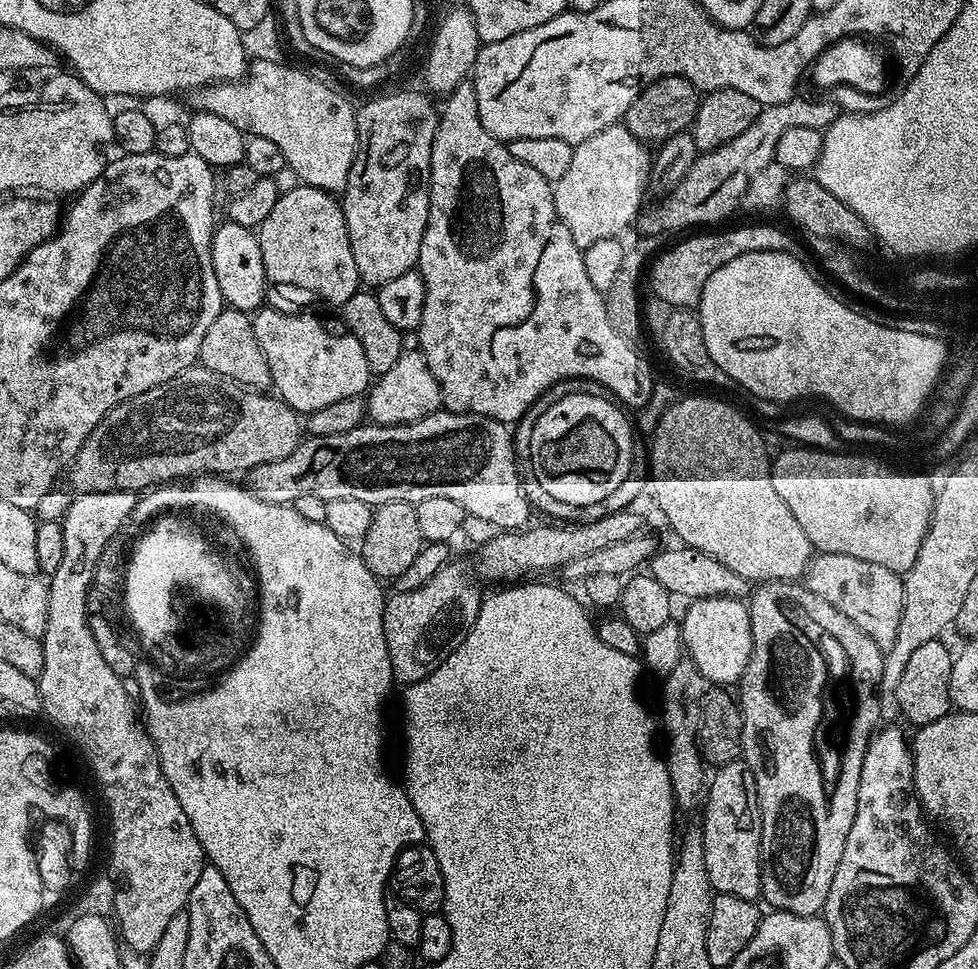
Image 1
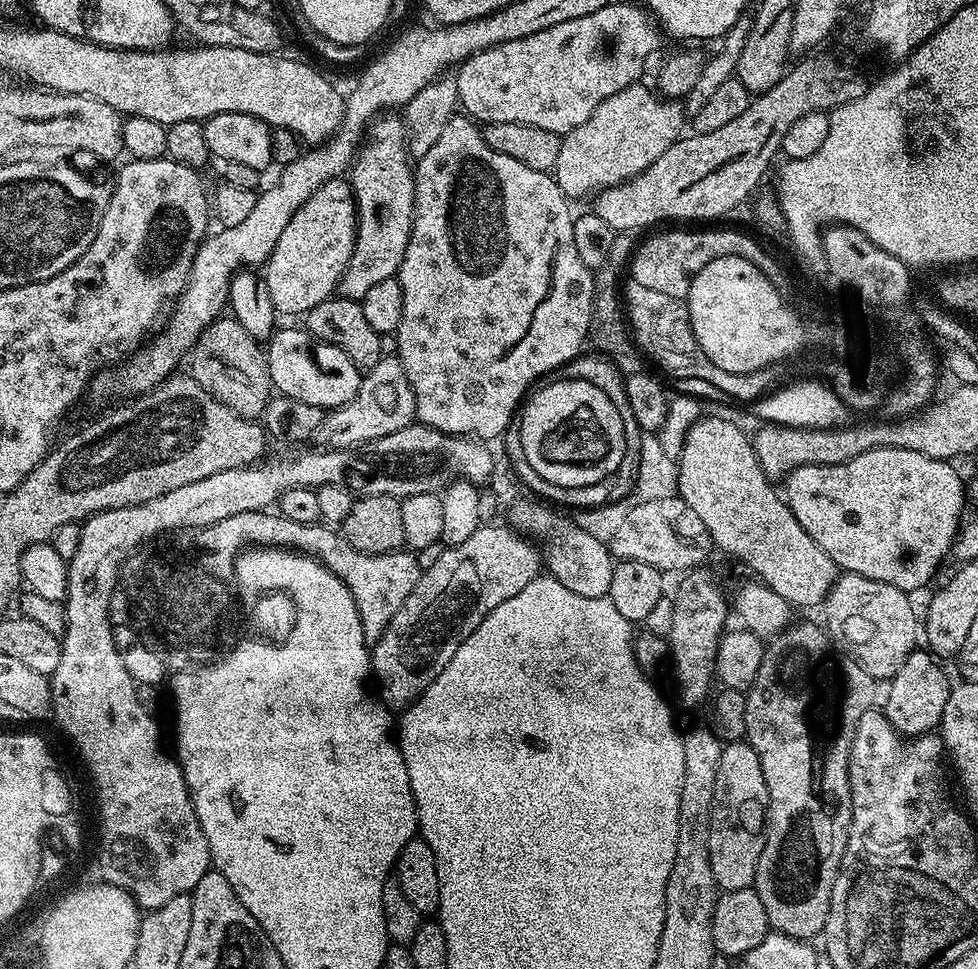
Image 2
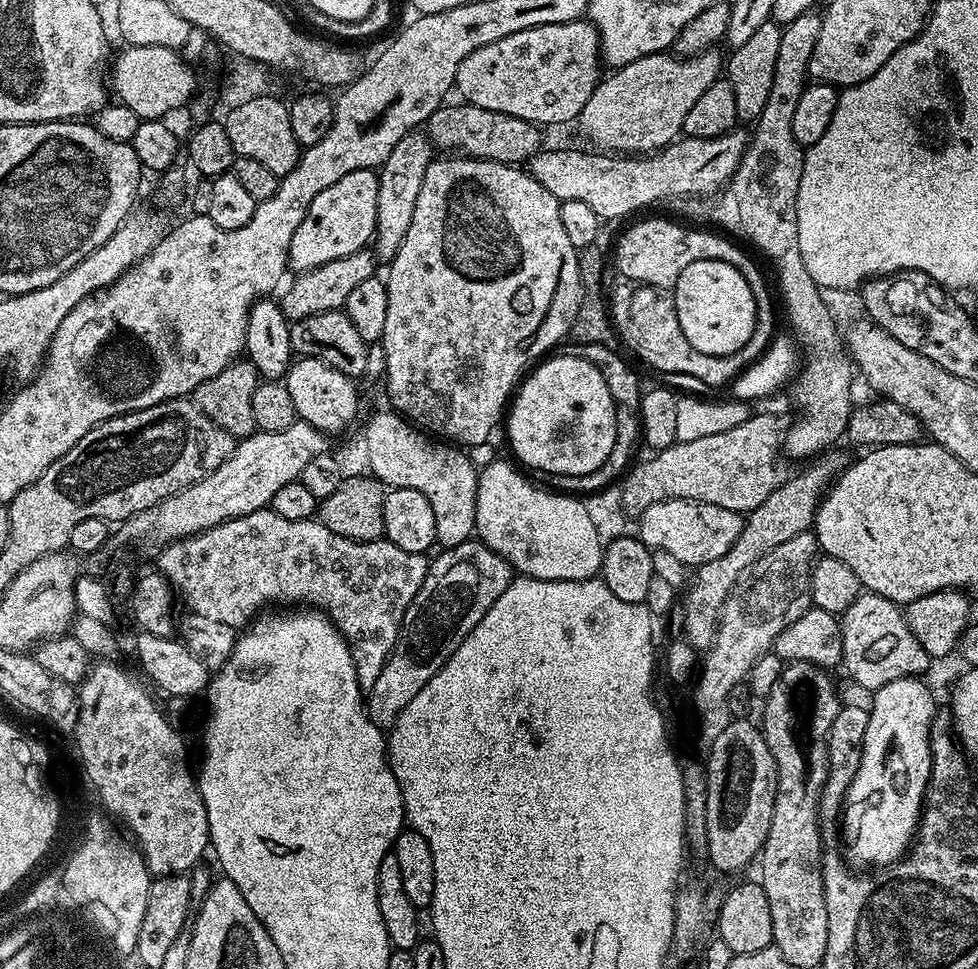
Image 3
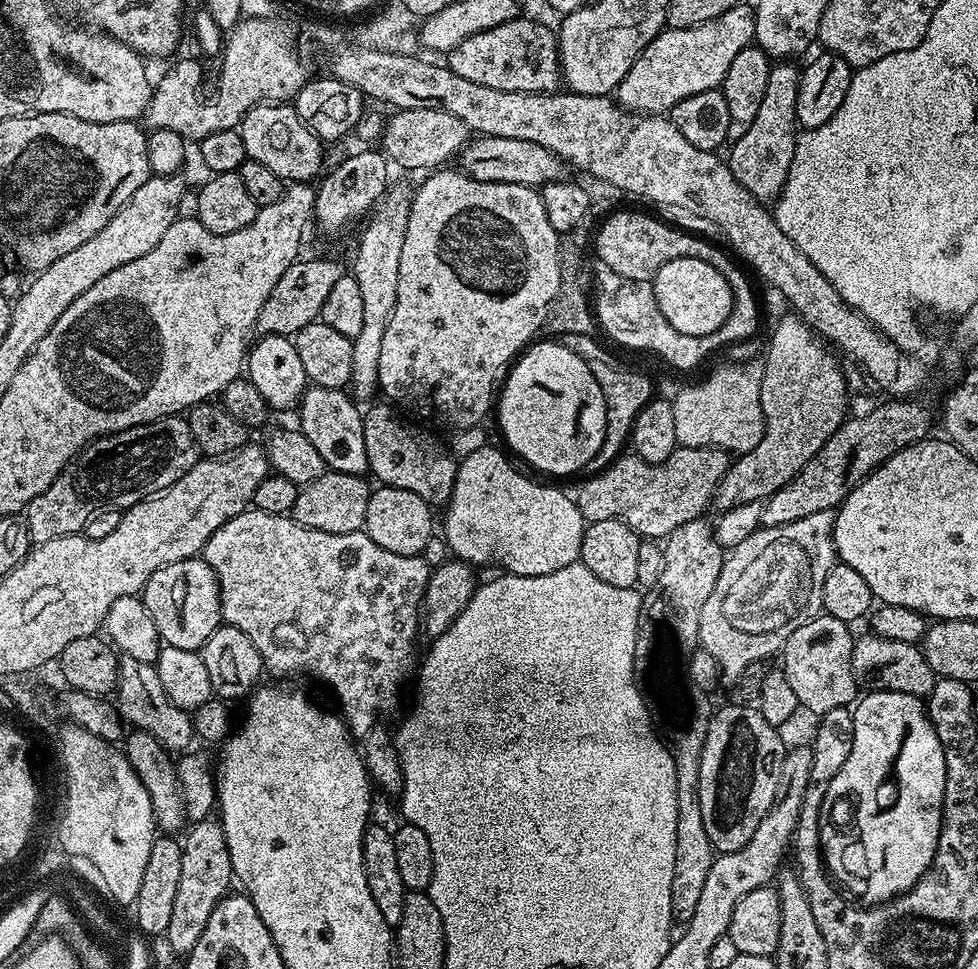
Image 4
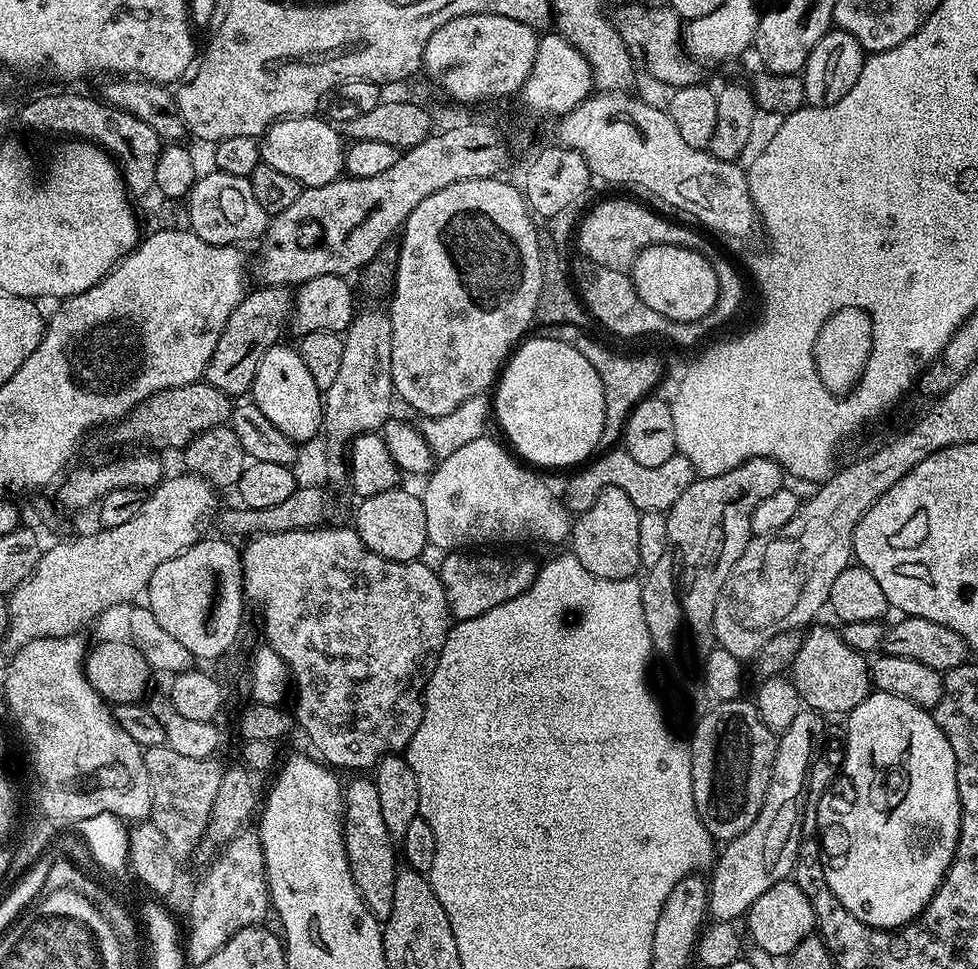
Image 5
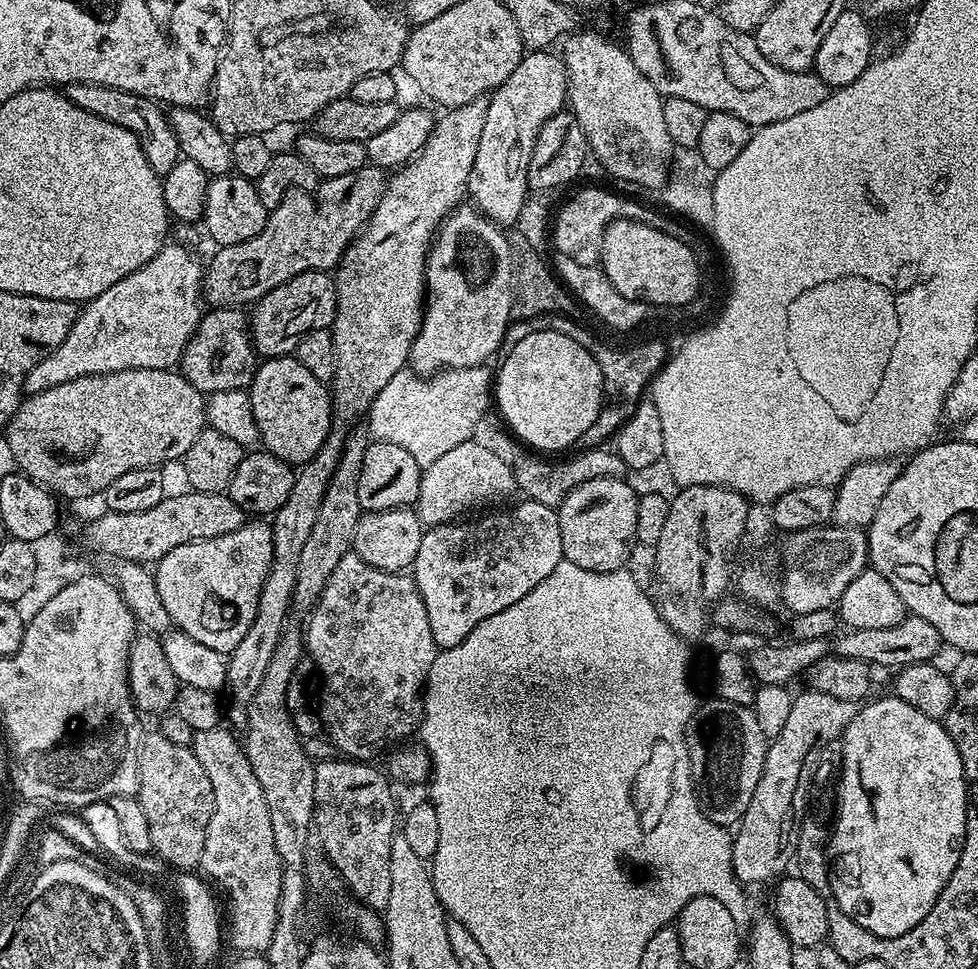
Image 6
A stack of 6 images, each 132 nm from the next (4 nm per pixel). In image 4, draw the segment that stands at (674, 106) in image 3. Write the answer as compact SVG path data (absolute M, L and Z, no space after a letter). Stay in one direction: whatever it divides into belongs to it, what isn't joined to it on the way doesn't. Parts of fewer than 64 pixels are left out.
M744 2L693 28L669 27L654 37L634 66L630 66L630 74L622 78L615 90L615 99L630 112L671 113L682 98L702 94L702 90L720 88L726 78L726 70L730 70L730 62L734 62L735 56L749 47L755 38L756 13Z

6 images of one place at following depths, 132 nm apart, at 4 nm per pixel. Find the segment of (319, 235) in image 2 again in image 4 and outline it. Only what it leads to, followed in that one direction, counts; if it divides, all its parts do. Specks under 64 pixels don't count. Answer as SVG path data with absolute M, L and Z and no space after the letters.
M380 150L356 152L353 156L346 157L328 177L325 175L319 181L316 188L315 223L318 222L326 232L340 232L355 220L363 221L389 191L388 168L390 169L390 161Z

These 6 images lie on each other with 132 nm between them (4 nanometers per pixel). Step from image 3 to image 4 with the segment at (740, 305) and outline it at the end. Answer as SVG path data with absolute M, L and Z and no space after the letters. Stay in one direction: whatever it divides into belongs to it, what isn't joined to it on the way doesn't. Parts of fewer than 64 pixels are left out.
M689 256L674 258L661 266L650 283L654 298L658 298L658 310L662 310L662 314L666 314L666 322L682 334L705 336L719 330L726 318L730 318L732 287L718 270L714 270L714 266L710 266L710 262Z

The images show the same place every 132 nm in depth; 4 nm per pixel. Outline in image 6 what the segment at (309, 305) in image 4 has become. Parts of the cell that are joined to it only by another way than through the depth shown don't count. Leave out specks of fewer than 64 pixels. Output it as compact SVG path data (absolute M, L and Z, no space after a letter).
M212 308L200 317L196 333L190 338L178 365L180 375L185 376L199 392L211 394L218 390L247 389L258 367L258 353L250 335L250 320L240 308Z

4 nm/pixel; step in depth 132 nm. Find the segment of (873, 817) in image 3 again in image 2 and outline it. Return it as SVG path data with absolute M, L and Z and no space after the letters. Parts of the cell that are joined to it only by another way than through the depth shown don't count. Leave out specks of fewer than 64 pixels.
M917 650L910 653L904 665L890 677L887 685L888 701L882 704L882 708L886 713L887 723L901 737L923 736L925 732L931 732L939 725L942 710L946 710L950 687L950 680L944 677L944 668L939 663L943 664L932 652Z

